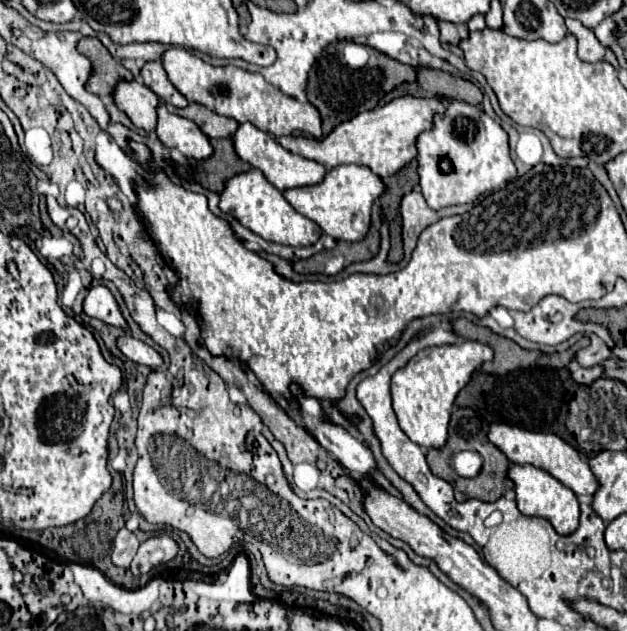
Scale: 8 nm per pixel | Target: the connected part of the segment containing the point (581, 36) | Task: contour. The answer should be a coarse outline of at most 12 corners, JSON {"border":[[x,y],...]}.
{"border":[[566,19],[578,39],[578,57],[586,63],[604,59],[606,49],[594,31],[576,19]]}

